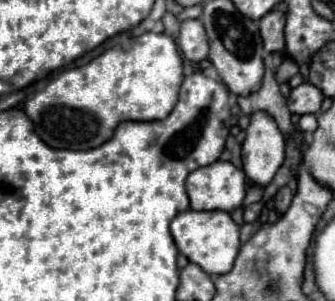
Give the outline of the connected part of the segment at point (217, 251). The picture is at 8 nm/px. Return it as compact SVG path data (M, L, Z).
M182 211L178 213L170 223L172 237L180 249L182 255L188 257L188 261L200 265L206 273L228 273L234 265L234 259L240 249L240 227L232 221L230 213L226 211Z

